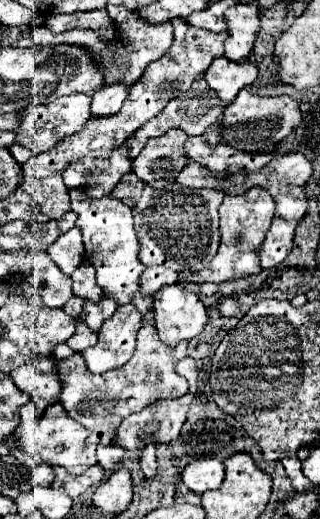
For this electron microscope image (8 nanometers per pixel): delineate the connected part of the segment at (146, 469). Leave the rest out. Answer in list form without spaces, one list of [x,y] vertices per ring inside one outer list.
[[[149,443],[143,449],[139,463],[141,463],[141,471],[145,473],[147,479],[153,479],[157,475],[157,459],[155,459],[155,445],[153,443]]]

